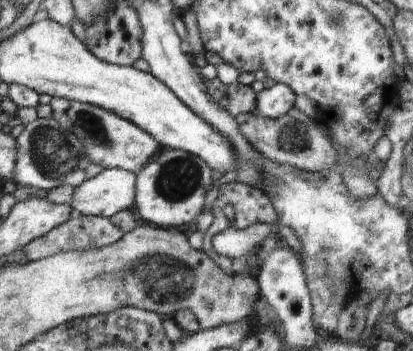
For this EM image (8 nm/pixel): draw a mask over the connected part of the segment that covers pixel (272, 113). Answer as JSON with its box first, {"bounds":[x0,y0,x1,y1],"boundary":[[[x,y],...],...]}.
{"bounds":[256,83,296,119],"boundary":[[[275,83],[256,94],[256,112],[271,119],[280,118],[294,106],[296,95],[289,86]]]}

